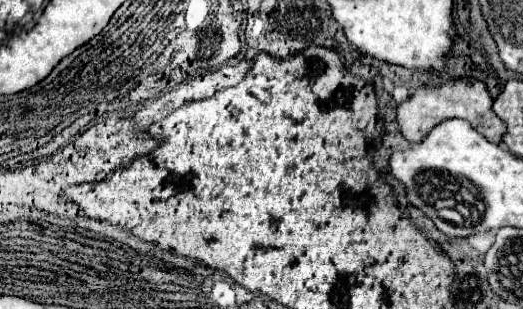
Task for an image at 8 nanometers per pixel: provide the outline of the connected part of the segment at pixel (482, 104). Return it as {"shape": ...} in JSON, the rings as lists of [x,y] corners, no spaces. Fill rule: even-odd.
{"shape":[[[455,79],[455,81],[441,83],[441,85],[423,85],[423,87],[417,87],[417,91],[405,103],[399,103],[397,125],[407,141],[419,143],[437,123],[459,117],[459,119],[469,121],[489,141],[499,143],[501,135],[505,133],[505,129],[503,129],[505,125],[495,115],[491,105],[493,105],[493,99],[491,99],[487,87],[477,79]]]}

